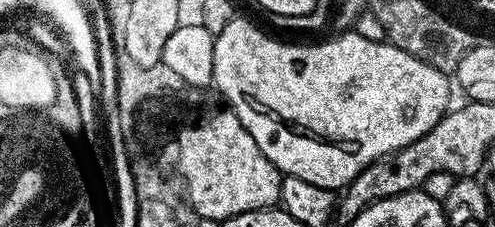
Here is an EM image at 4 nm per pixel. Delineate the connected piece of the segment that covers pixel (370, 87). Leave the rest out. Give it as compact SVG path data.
M234 16L230 20L230 24L226 24L226 28L222 28L222 32L215 35L215 40L212 81L215 89L220 89L221 96L228 101L225 103L236 113L238 120L242 120L246 132L250 132L250 136L254 136L254 144L258 144L258 148L262 148L264 155L275 164L281 175L301 178L310 184L318 184L333 192L340 192L347 188L354 180L354 176L358 176L358 172L365 170L374 160L384 158L387 154L394 153L395 150L406 148L406 144L410 144L426 132L430 132L434 128L434 124L438 124L438 120L443 118L450 109L448 101L452 98L454 86L449 75L402 52L402 48L392 45L387 40L375 42L366 40L366 36L348 32L348 34L340 34L337 38L330 39L329 42L320 42L317 46L291 46L288 42L279 42L278 39L263 34L254 23L247 22L240 16Z

